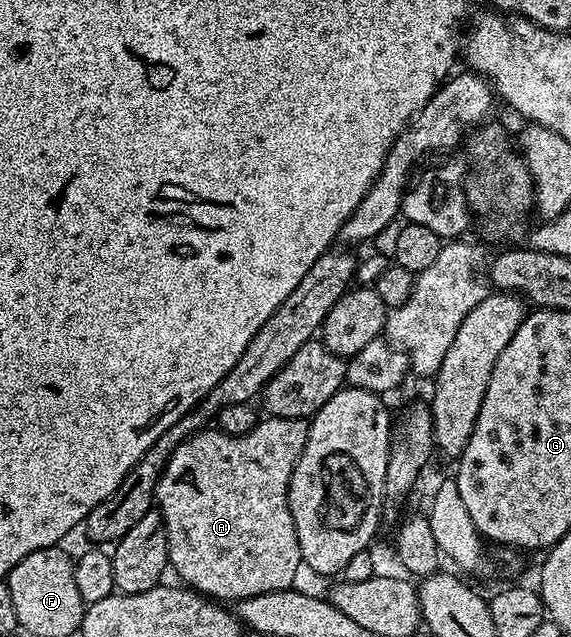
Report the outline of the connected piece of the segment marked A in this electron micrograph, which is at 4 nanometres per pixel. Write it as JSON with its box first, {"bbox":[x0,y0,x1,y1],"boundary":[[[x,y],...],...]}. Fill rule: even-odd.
{"bbox":[155,417,308,601],"boundary":[[[263,417],[256,427],[244,435],[226,435],[224,431],[218,429],[204,429],[196,431],[190,435],[169,457],[165,469],[159,478],[159,484],[155,490],[155,503],[157,509],[163,514],[165,529],[167,530],[167,544],[169,553],[167,554],[170,566],[175,567],[175,571],[180,575],[182,582],[188,588],[194,589],[200,595],[206,595],[216,601],[238,601],[257,597],[261,593],[273,593],[274,591],[289,591],[296,586],[295,578],[301,572],[301,549],[297,545],[297,529],[293,525],[293,513],[289,509],[289,481],[301,453],[305,449],[307,440],[308,420],[290,419],[289,417]]]}

